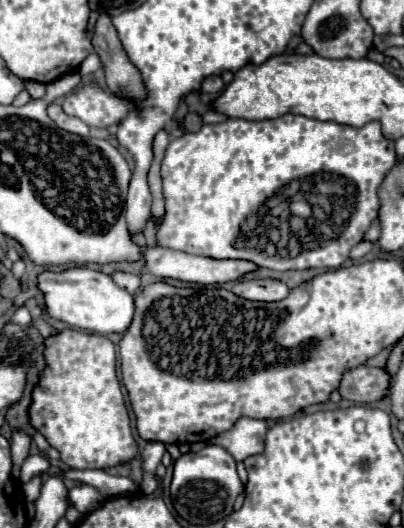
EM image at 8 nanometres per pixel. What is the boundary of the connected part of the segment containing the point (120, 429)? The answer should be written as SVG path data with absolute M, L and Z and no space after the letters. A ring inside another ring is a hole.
M62 330L58 336L46 340L46 370L40 384L32 392L30 406L32 426L46 438L46 442L60 452L60 460L70 468L112 468L132 460L138 454L138 444L132 436L128 410L116 376L116 346L100 334L86 334L82 330Z

